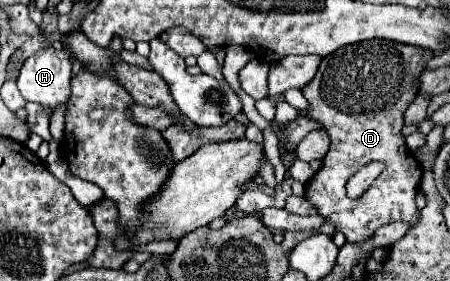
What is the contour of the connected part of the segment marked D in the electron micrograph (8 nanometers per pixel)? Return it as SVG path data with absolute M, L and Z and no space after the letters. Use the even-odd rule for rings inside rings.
M385 39L361 41L361 43L345 45L337 49L335 53L331 53L329 57L323 57L315 79L307 83L307 87L303 89L305 99L311 103L311 109L307 111L307 115L311 119L321 121L331 137L331 147L323 159L323 167L305 185L305 197L317 207L317 211L323 217L327 217L327 221L331 221L337 227L337 231L345 235L349 243L365 243L367 239L375 235L375 231L381 225L387 225L391 221L409 221L411 225L419 221L415 195L419 193L423 171L415 155L409 149L405 153L405 139L401 135L401 129L405 125L403 113L407 111L415 95L419 93L419 77L431 57L433 57L433 51L423 47L413 47L413 45L385 41ZM371 161L385 163L385 169L360 198L347 197L345 185L349 177Z

